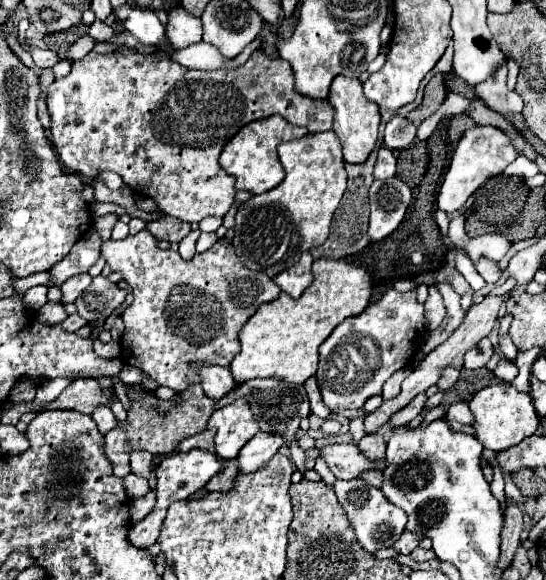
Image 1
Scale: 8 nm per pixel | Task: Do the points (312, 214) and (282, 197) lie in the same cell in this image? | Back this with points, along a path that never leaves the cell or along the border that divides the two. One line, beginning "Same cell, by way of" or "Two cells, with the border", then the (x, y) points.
Same cell, by way of (297, 206)

